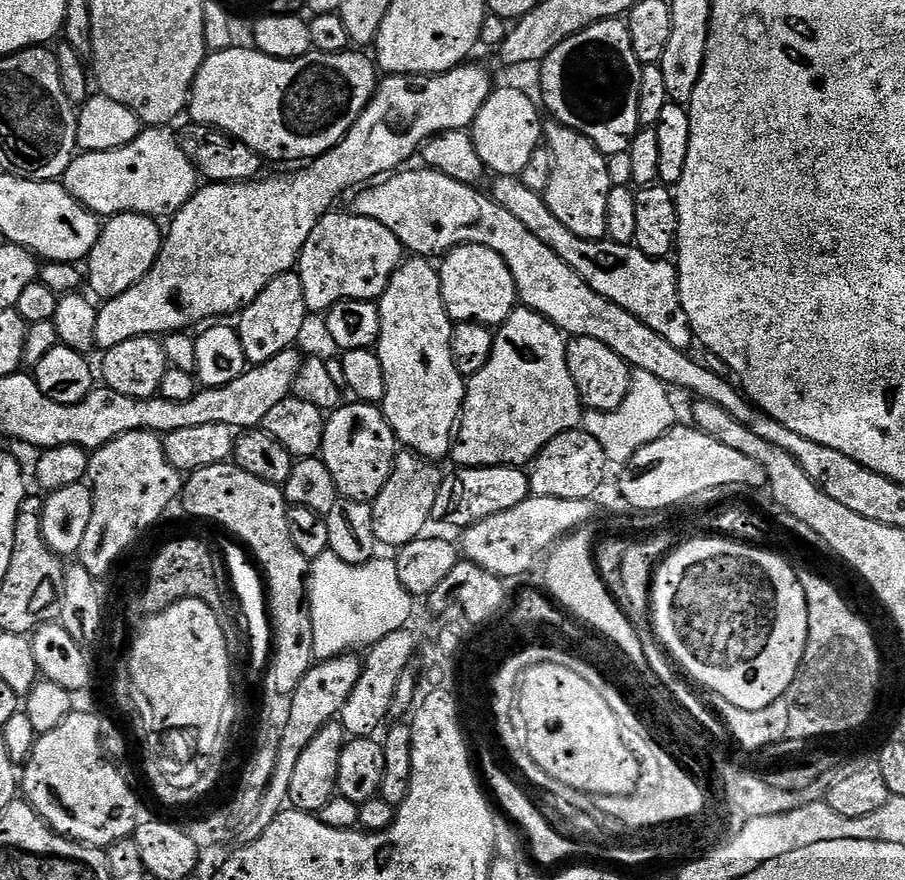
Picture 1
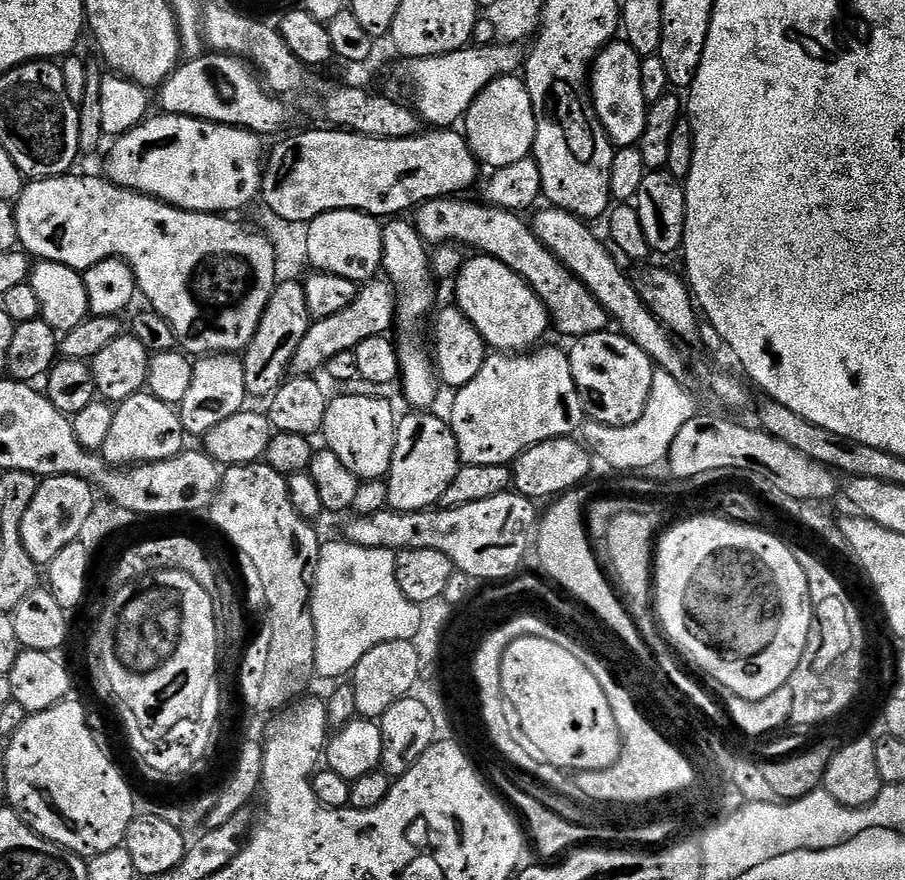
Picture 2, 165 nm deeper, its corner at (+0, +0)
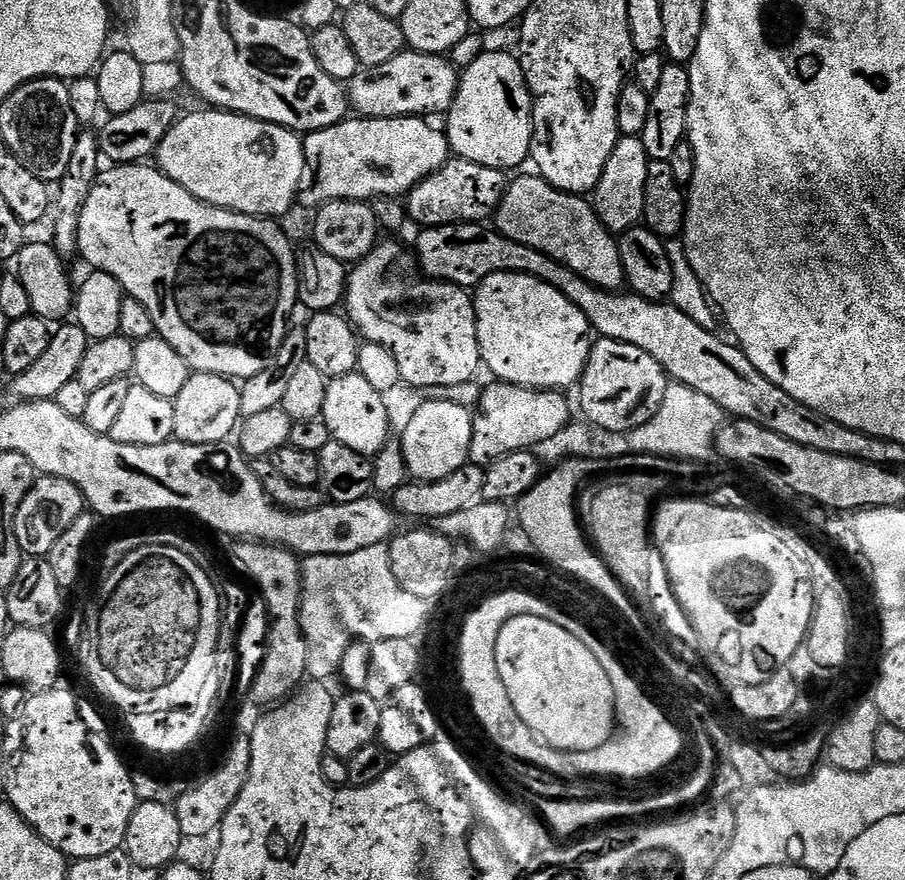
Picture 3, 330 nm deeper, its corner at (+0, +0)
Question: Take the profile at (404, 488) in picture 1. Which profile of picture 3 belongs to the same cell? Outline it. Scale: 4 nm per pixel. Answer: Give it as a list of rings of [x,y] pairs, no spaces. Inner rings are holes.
[[[423,401],[408,420],[398,443],[404,455],[404,465],[413,481],[441,480],[469,463],[472,441],[473,409],[455,402]]]

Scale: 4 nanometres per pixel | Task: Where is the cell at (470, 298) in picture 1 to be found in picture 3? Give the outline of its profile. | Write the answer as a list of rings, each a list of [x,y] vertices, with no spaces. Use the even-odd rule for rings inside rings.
[[[499,272],[475,289],[480,358],[497,381],[541,390],[575,389],[586,370],[594,333],[586,314],[536,276]]]

